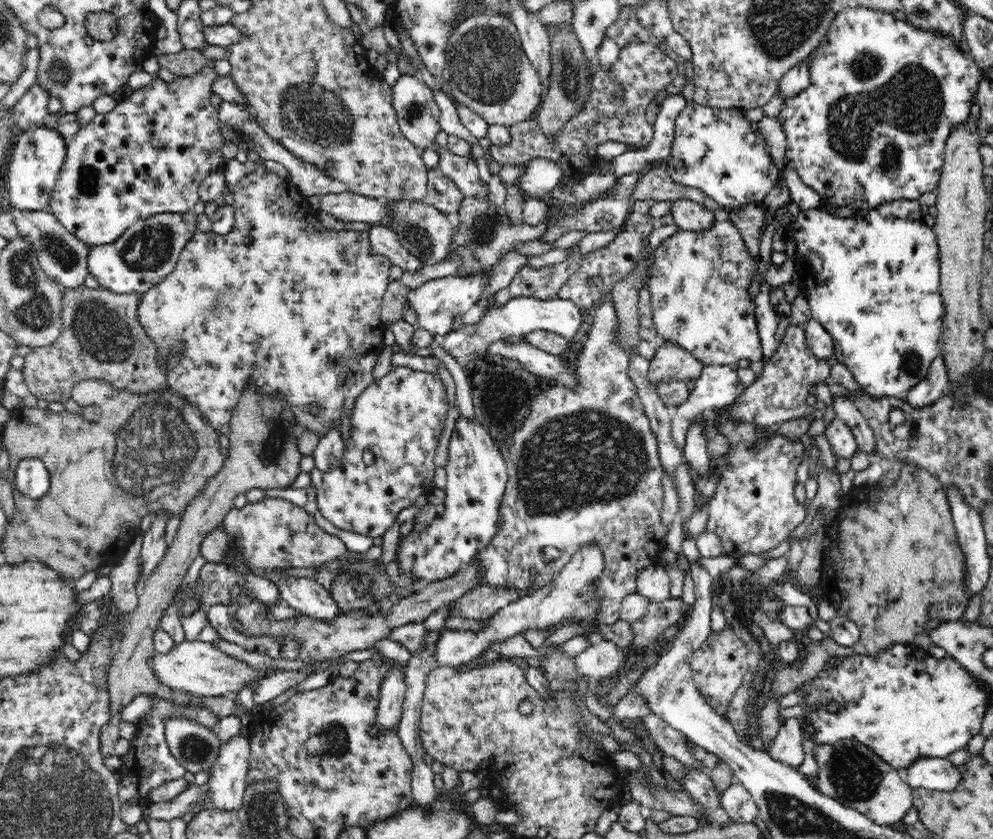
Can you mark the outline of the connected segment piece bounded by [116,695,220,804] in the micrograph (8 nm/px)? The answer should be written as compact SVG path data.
M150 695L155 698L155 708L144 718L138 721L137 734L130 741L128 753L121 759L124 764L117 770L118 776L118 796L121 803L128 801L136 801L143 804L148 793L157 786L162 786L167 782L178 780L184 776L185 768L180 765L180 762L170 753L168 742L165 739L166 722L170 718L186 718L194 720L201 726L206 726L209 730L217 731L220 719L212 715L210 709L202 708L202 706L182 706L176 705L166 699L160 699L156 695Z

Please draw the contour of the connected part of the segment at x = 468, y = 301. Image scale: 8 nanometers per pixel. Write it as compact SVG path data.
M470 274L470 276L446 276L426 282L421 288L410 291L407 294L406 307L412 306L417 314L417 326L434 337L443 338L454 330L454 322L462 318L469 308L477 304L489 284L490 276L486 274Z

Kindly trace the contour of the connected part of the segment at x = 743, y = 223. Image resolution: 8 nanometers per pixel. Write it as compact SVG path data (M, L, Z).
M764 203L744 204L742 207L734 208L729 215L729 221L736 225L745 247L748 247L750 255L758 258L759 243L762 234L762 226L766 225L767 216L774 220L776 212L770 213Z

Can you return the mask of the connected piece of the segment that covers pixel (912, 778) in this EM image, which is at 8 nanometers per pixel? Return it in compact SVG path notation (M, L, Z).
M919 758L907 770L907 783L911 789L923 788L950 792L958 786L962 773L948 759Z

